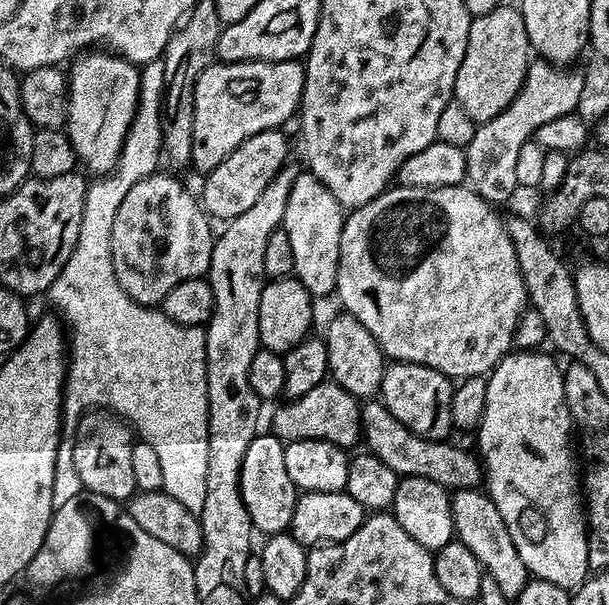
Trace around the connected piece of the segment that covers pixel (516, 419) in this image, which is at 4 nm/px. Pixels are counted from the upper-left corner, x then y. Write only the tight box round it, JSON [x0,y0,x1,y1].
[477,350,589,589]

